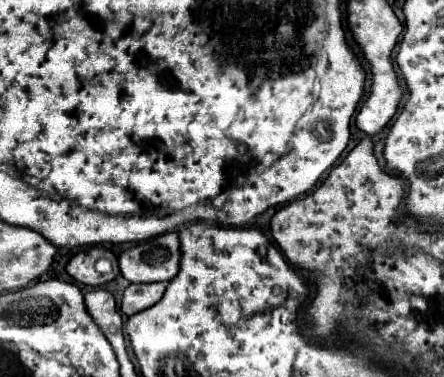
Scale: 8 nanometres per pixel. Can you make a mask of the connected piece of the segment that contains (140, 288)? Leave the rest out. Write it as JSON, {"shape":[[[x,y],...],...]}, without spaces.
{"shape":[[[158,282],[158,284],[130,284],[124,292],[124,298],[122,298],[122,312],[126,316],[132,316],[140,310],[146,310],[150,306],[154,306],[162,294],[166,292],[166,286],[168,282]]]}

